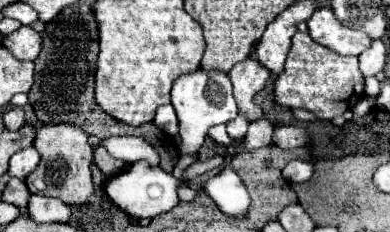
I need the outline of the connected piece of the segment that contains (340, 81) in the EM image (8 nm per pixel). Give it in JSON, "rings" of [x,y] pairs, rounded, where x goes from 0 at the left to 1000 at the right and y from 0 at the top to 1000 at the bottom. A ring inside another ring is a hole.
{"rings":[[[759,142],[728,280],[728,306],[703,349],[703,435],[738,470],[785,470],[815,513],[856,513],[903,470],[933,418],[933,323],[918,297],[913,246],[867,237],[800,177],[790,142]]]}

